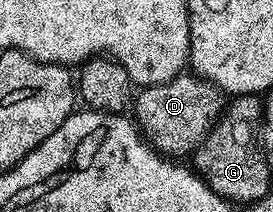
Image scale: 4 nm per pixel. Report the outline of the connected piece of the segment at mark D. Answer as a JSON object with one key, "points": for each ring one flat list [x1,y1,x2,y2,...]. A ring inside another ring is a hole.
{"points":[[180,75,169,83,148,85,138,90,133,101,134,120,150,144,164,155,179,155,199,148,216,121,225,112,225,94,213,83,194,75]]}

